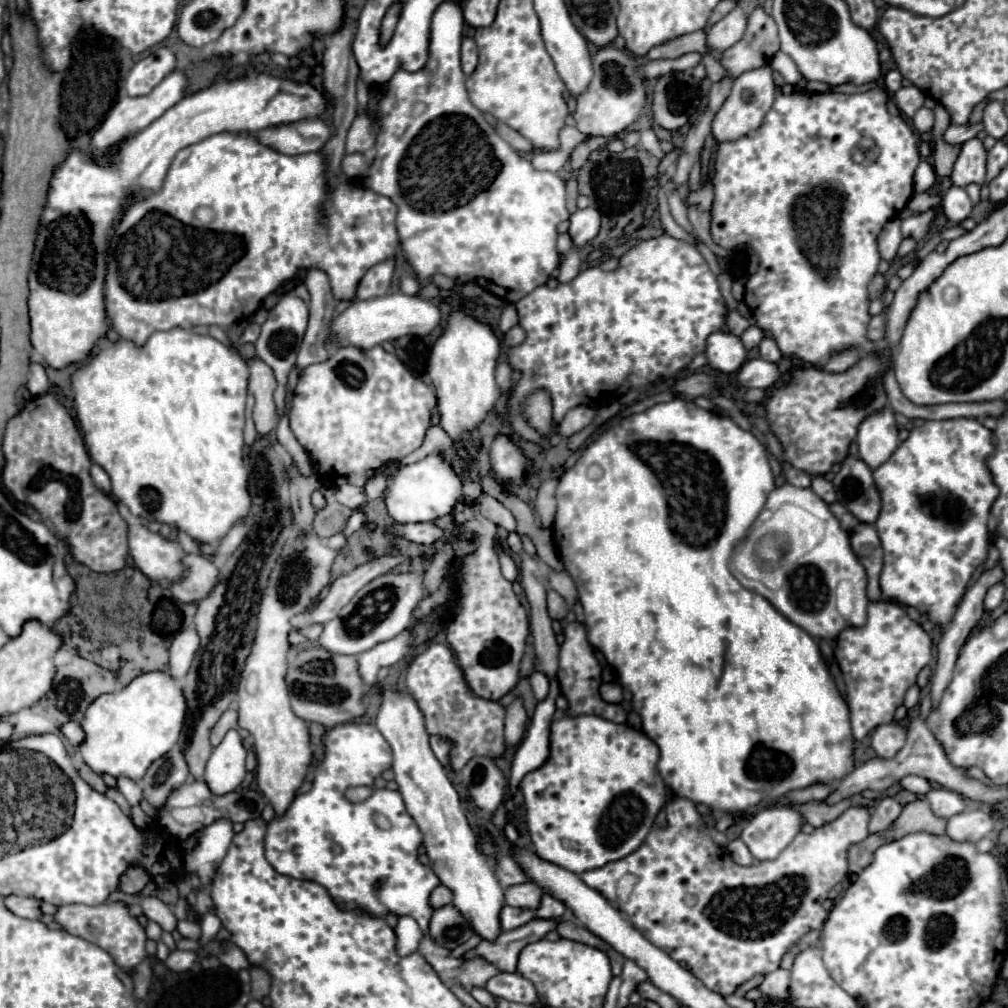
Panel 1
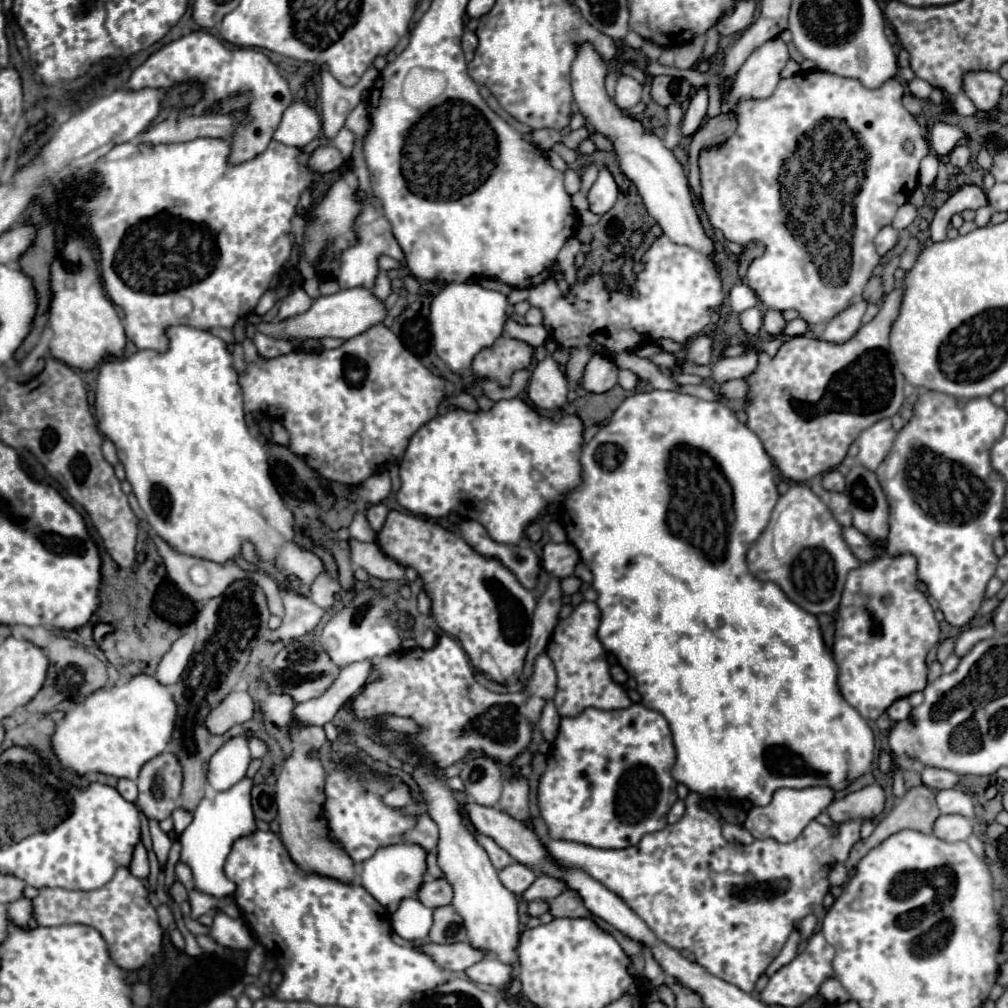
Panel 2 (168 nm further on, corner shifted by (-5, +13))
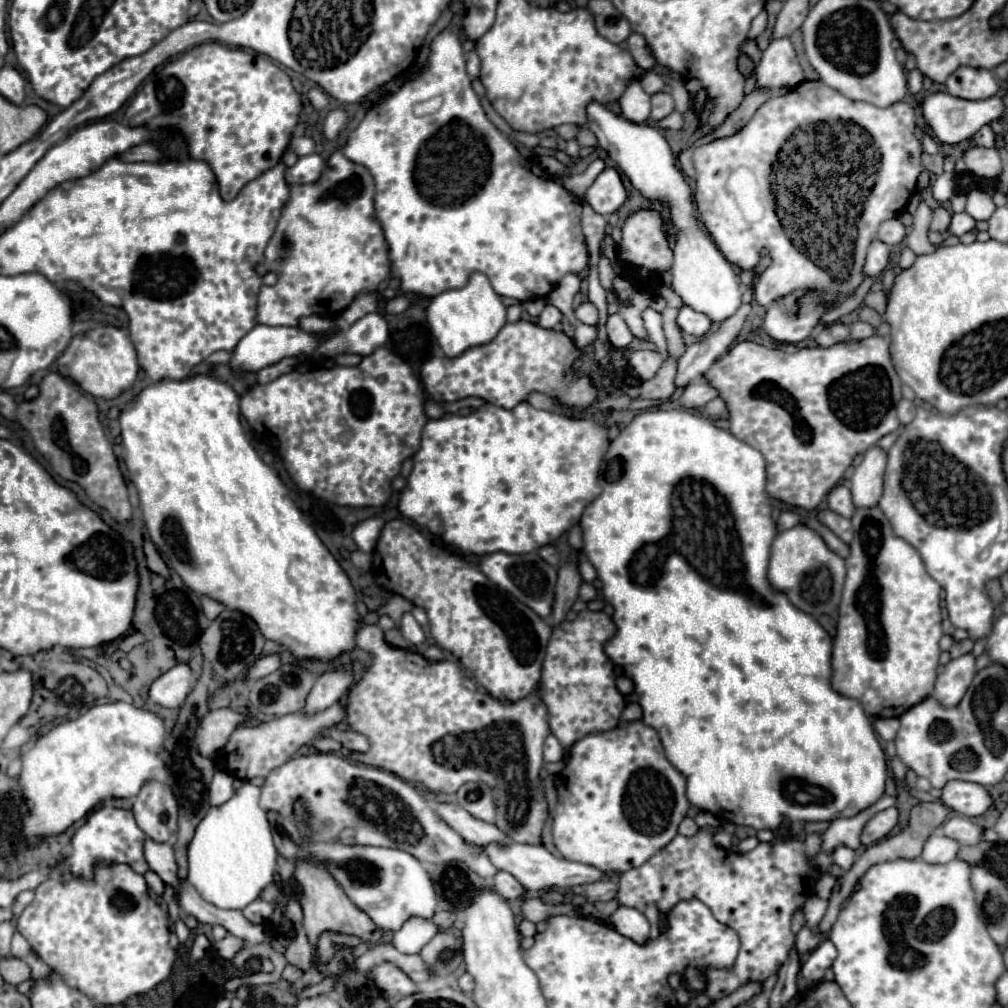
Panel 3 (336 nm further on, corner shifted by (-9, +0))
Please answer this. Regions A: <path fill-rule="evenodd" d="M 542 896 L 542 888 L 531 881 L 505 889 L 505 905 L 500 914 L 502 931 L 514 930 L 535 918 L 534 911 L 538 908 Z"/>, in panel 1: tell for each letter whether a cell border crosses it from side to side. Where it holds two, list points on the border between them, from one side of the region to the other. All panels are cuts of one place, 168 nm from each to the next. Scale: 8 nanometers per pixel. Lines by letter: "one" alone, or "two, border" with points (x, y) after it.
A: two, border (505, 905), (529, 907), (533, 911)

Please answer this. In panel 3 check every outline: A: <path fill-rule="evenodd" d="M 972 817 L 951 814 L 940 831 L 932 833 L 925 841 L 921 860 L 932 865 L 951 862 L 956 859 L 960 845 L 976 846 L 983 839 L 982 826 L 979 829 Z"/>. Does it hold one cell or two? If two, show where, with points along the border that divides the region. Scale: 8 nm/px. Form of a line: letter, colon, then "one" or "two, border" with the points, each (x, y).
A: two, border (939, 831), (953, 838), (959, 845)

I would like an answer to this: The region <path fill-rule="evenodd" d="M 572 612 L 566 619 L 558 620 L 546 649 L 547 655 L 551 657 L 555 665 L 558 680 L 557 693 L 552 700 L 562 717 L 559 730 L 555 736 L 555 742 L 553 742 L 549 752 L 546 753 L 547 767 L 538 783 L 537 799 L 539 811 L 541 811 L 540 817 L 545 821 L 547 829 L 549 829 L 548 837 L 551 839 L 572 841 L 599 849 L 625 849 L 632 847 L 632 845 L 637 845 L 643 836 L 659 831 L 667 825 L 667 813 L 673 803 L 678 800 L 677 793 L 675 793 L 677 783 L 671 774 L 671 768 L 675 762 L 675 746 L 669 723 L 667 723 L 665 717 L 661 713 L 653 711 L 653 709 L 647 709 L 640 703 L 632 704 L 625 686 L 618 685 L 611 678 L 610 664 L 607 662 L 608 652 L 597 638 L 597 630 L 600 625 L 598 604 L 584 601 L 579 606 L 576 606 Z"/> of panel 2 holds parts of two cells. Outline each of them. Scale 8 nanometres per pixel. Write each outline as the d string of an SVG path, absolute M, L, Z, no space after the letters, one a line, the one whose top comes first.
M584 601L579 606L576 606L572 612L566 619L558 620L546 649L547 655L553 660L557 673L557 693L555 698L552 699L556 709L563 717L575 717L582 713L584 709L591 707L605 711L627 709L632 704L629 695L627 695L628 691L625 686L618 685L611 678L610 664L607 662L608 652L597 638L597 630L600 625L598 604Z
M640 703L631 704L627 709L616 709L605 711L594 707L584 709L575 717L561 717L559 730L555 736L555 742L548 753L546 753L547 767L541 775L538 783L537 799L539 803L540 817L547 825L548 837L551 839L572 841L599 849L625 849L637 845L643 836L663 829L667 825L667 813L670 807L678 800L675 789L677 783L671 774L672 765L675 762L675 746L669 723L665 717L653 709L647 709Z

